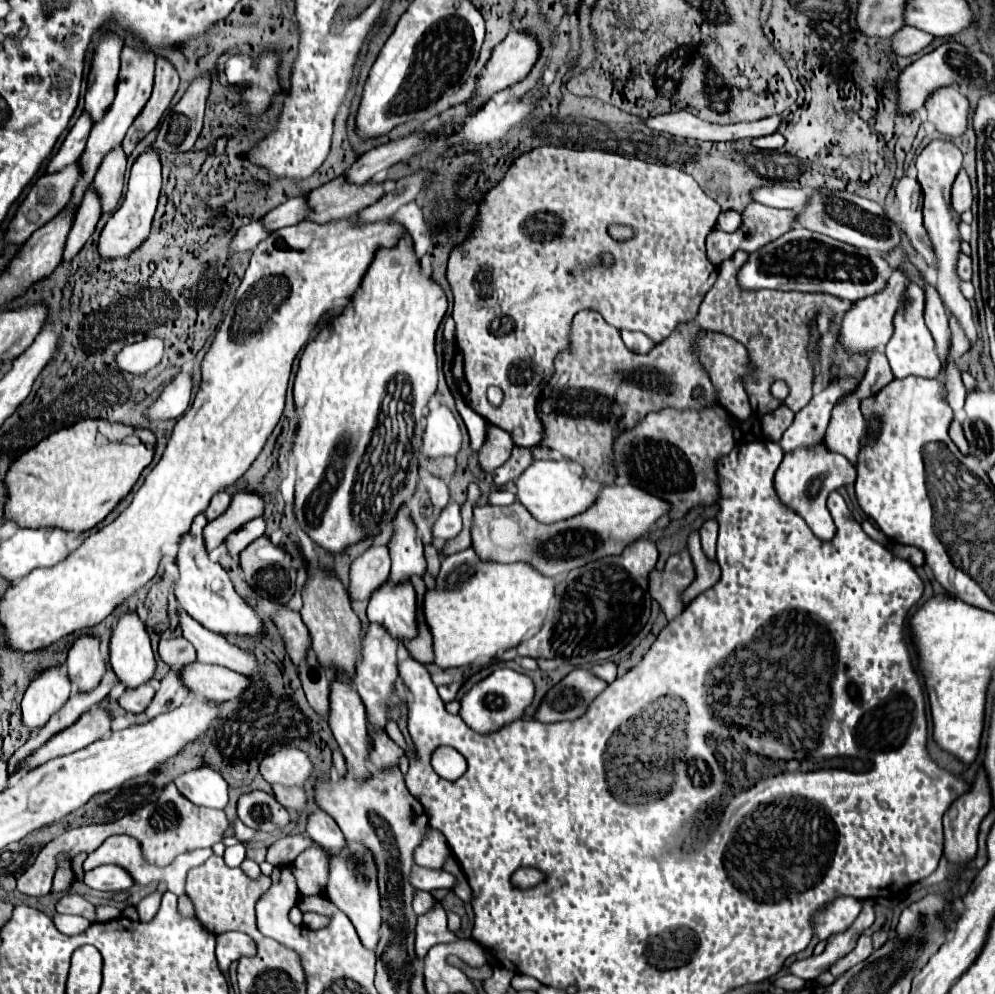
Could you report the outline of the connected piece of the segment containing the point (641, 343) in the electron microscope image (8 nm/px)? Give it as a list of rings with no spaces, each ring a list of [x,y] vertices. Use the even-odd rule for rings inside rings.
[[[622,330],[620,334],[622,334],[624,344],[626,344],[630,350],[638,352],[638,354],[648,354],[648,350],[652,350],[652,348],[656,346],[656,342],[654,342],[652,338],[648,338],[646,334],[640,334],[640,332],[628,332],[628,330]]]

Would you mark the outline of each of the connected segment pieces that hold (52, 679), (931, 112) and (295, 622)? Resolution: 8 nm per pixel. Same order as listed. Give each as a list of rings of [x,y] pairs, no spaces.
[[[60,668],[44,670],[34,678],[22,700],[22,724],[36,734],[70,698],[68,676]]]
[[[956,86],[936,90],[936,94],[928,98],[926,110],[928,110],[928,122],[932,122],[940,134],[948,138],[966,134],[970,102],[966,96],[958,92]]]
[[[282,606],[272,616],[272,620],[286,640],[286,650],[288,650],[292,662],[296,662],[296,666],[304,664],[312,646],[310,646],[310,632],[308,632],[306,624],[302,622],[300,614],[290,610],[288,606]]]

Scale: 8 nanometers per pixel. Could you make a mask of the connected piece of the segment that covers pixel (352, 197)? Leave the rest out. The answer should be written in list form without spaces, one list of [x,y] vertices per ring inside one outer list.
[[[342,174],[332,182],[310,192],[308,204],[312,206],[314,222],[328,222],[328,218],[344,218],[362,212],[384,196],[382,180],[368,180],[364,184],[352,184]]]

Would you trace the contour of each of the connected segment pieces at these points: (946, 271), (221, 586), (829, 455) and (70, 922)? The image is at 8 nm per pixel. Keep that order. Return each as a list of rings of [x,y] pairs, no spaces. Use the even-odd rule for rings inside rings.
[[[950,140],[930,142],[916,160],[918,182],[924,192],[924,228],[928,232],[928,238],[930,238],[934,254],[936,254],[936,274],[938,274],[936,290],[938,290],[948,314],[958,320],[960,328],[964,330],[966,338],[970,340],[970,346],[974,346],[978,342],[978,332],[976,332],[974,320],[972,320],[970,302],[960,292],[960,278],[956,272],[956,264],[958,264],[958,256],[960,256],[960,242],[962,242],[962,236],[958,232],[960,214],[952,208],[952,202],[950,202],[950,188],[952,188],[960,168],[962,168],[962,152]]]
[[[204,514],[196,516],[196,522],[192,522],[192,530],[182,538],[180,550],[178,550],[178,570],[180,570],[180,582],[176,588],[176,598],[180,606],[196,618],[204,628],[222,634],[222,636],[242,636],[242,638],[264,638],[266,628],[262,616],[236,594],[232,588],[232,582],[226,574],[226,570],[212,562],[204,544],[204,526],[206,526]]]
[[[814,444],[814,446],[800,448],[784,456],[780,468],[776,470],[774,488],[776,488],[780,502],[788,506],[790,510],[796,510],[796,514],[806,520],[806,524],[814,530],[814,534],[820,540],[830,540],[836,528],[826,508],[826,498],[838,486],[852,484],[854,480],[856,480],[856,470],[842,454],[830,452],[824,444]]]
[[[56,914],[54,916],[54,924],[60,932],[68,934],[68,936],[76,936],[76,934],[82,934],[90,922],[86,918],[80,918],[80,916],[66,916],[66,914]]]

